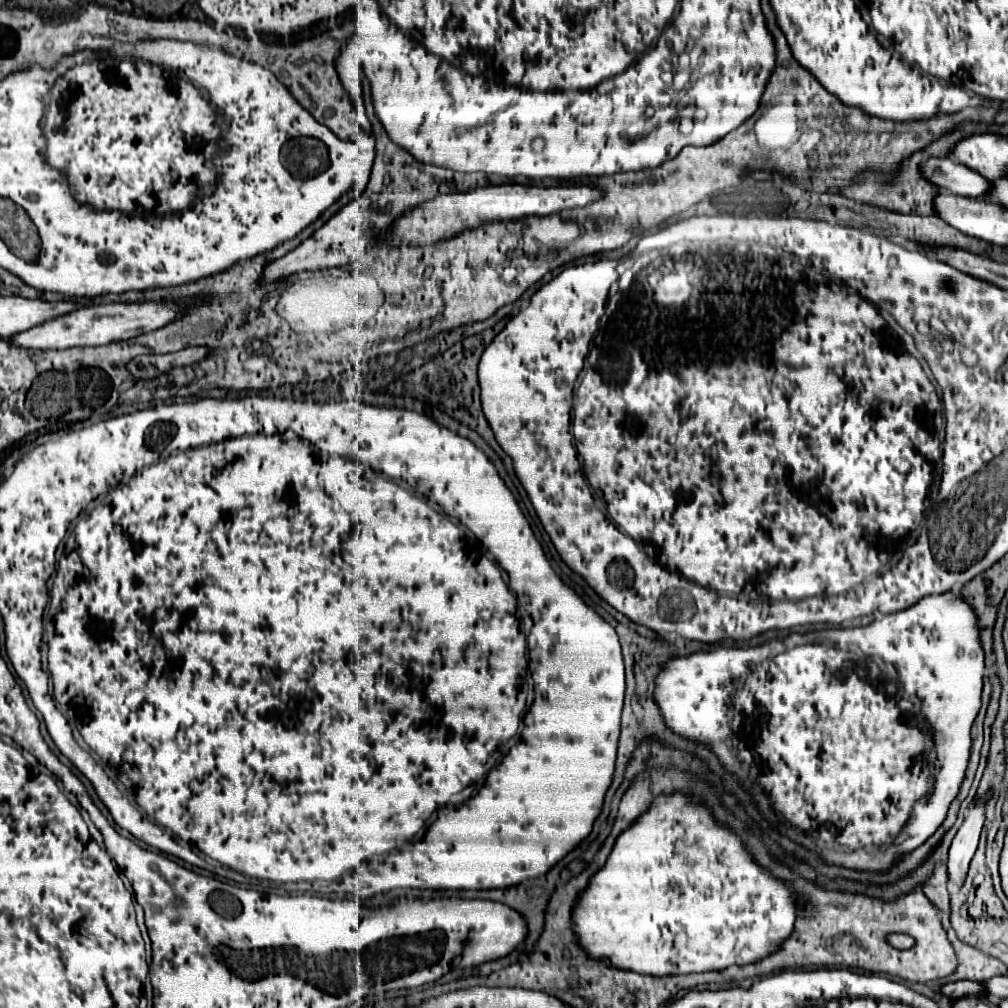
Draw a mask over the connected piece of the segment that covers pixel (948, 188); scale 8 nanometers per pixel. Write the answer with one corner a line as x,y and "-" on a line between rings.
928,158
922,164
922,176
930,180
930,184
938,186
944,192
978,198
990,190
990,182
982,178
976,170
954,162
952,158

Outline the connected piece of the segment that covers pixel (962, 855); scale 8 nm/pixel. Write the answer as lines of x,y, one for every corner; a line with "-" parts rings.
978,804
976,808
968,810
962,828
952,840
948,856
948,880
952,880
958,886
962,886
966,880
970,860
978,848
982,824
984,824
984,808
982,804

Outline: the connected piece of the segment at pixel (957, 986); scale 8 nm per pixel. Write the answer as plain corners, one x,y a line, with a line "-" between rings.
960,980
960,982
950,982
950,984
940,986
938,992
944,994
946,998
950,998
950,1000
956,1000
956,998
962,998
962,996
968,996
968,994
982,996
982,984
970,982
970,980

